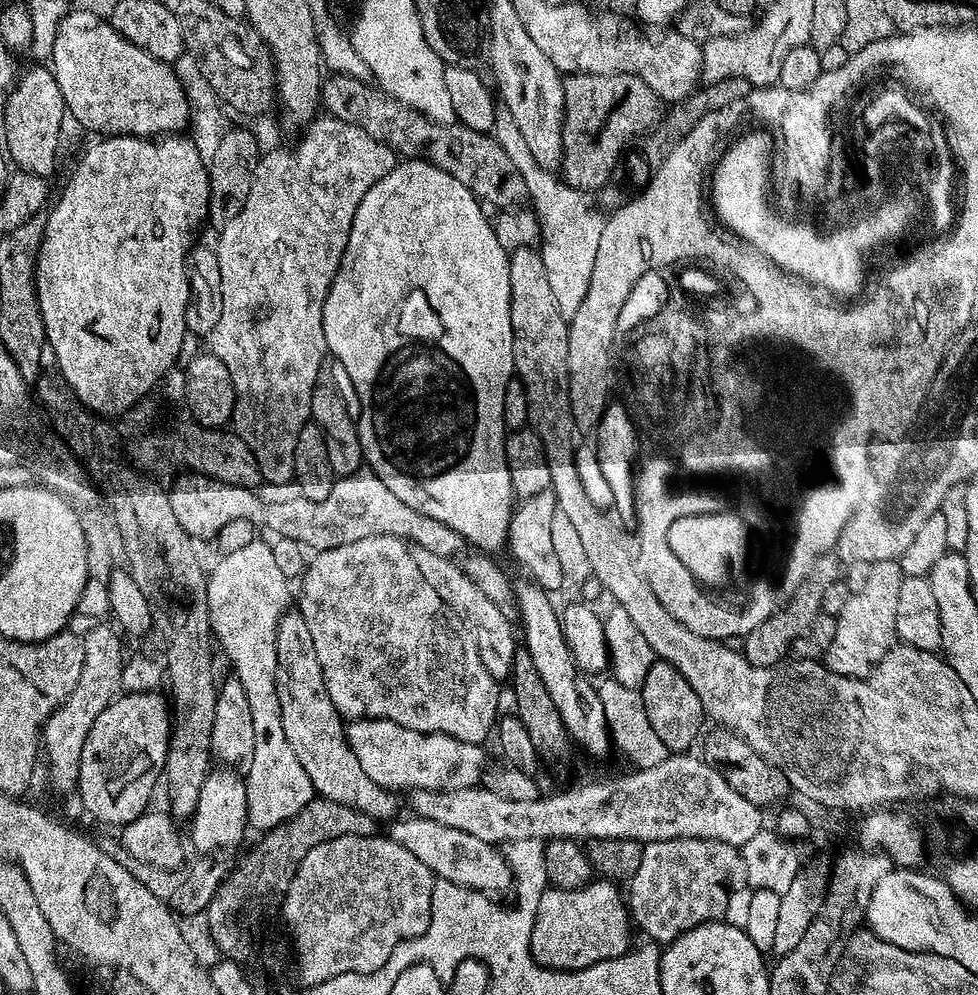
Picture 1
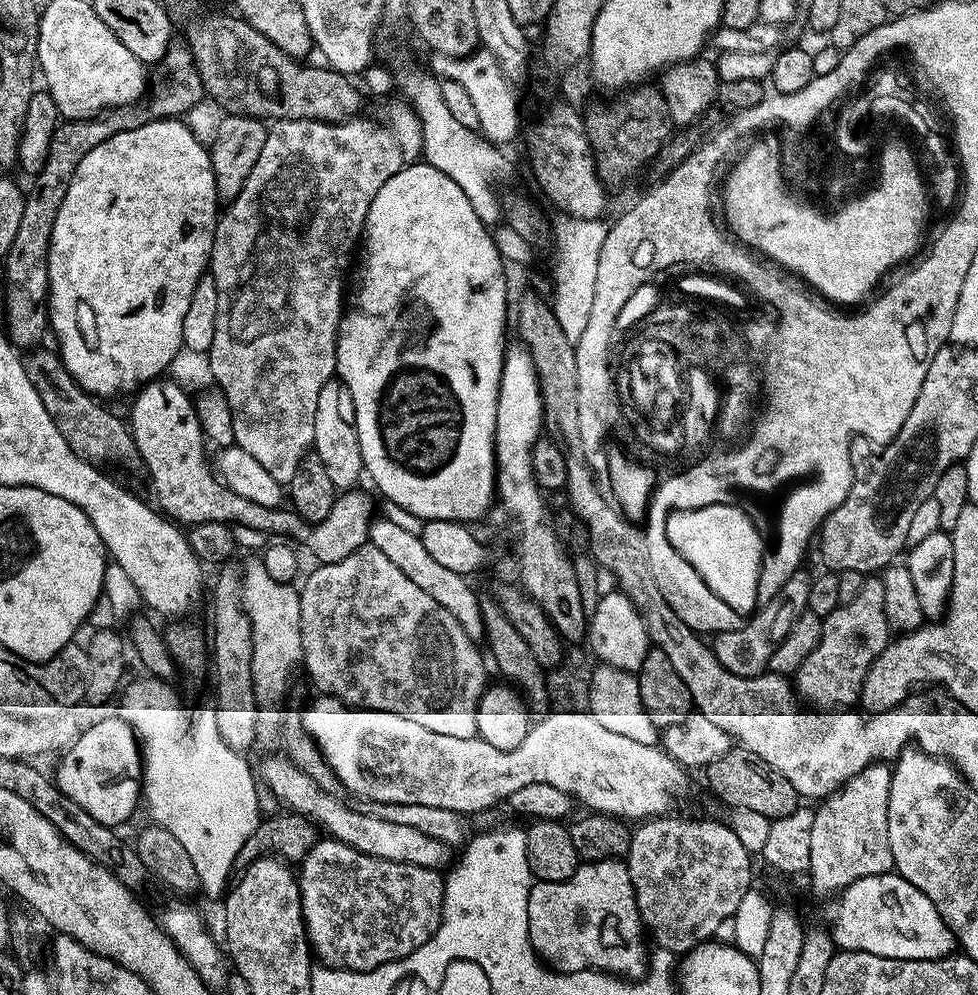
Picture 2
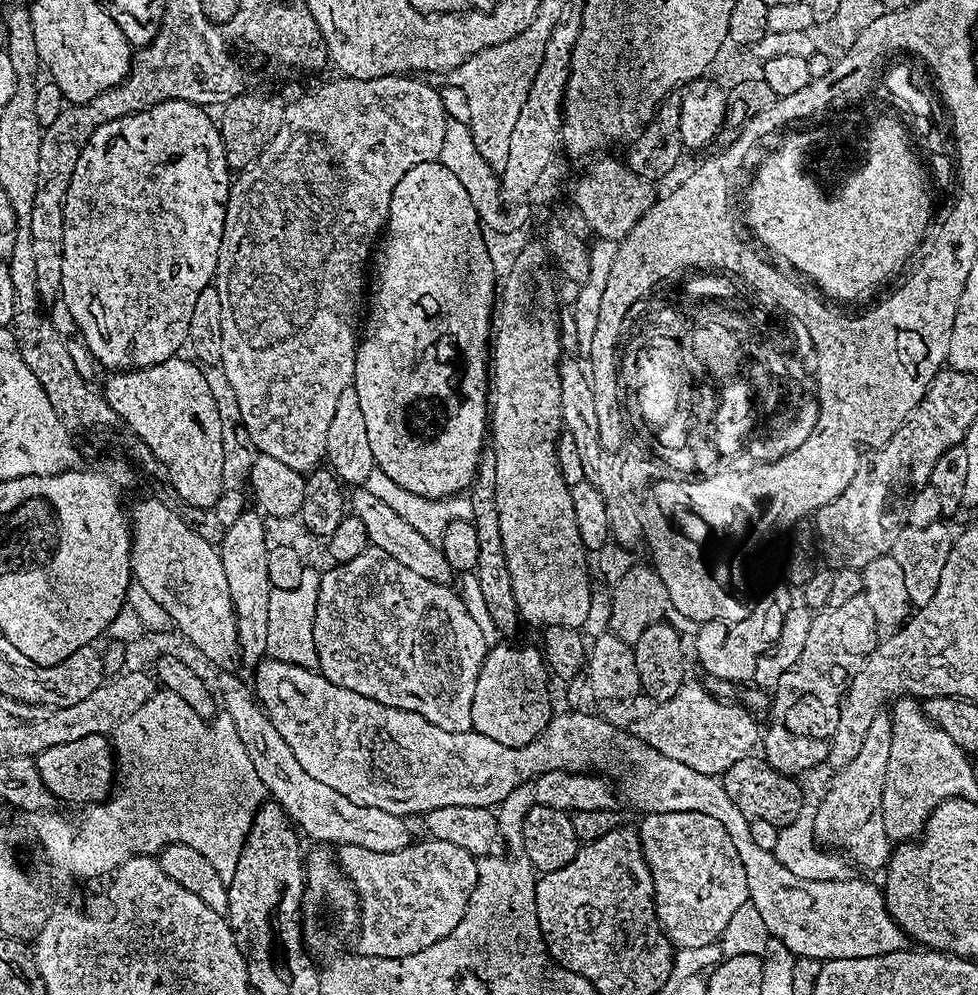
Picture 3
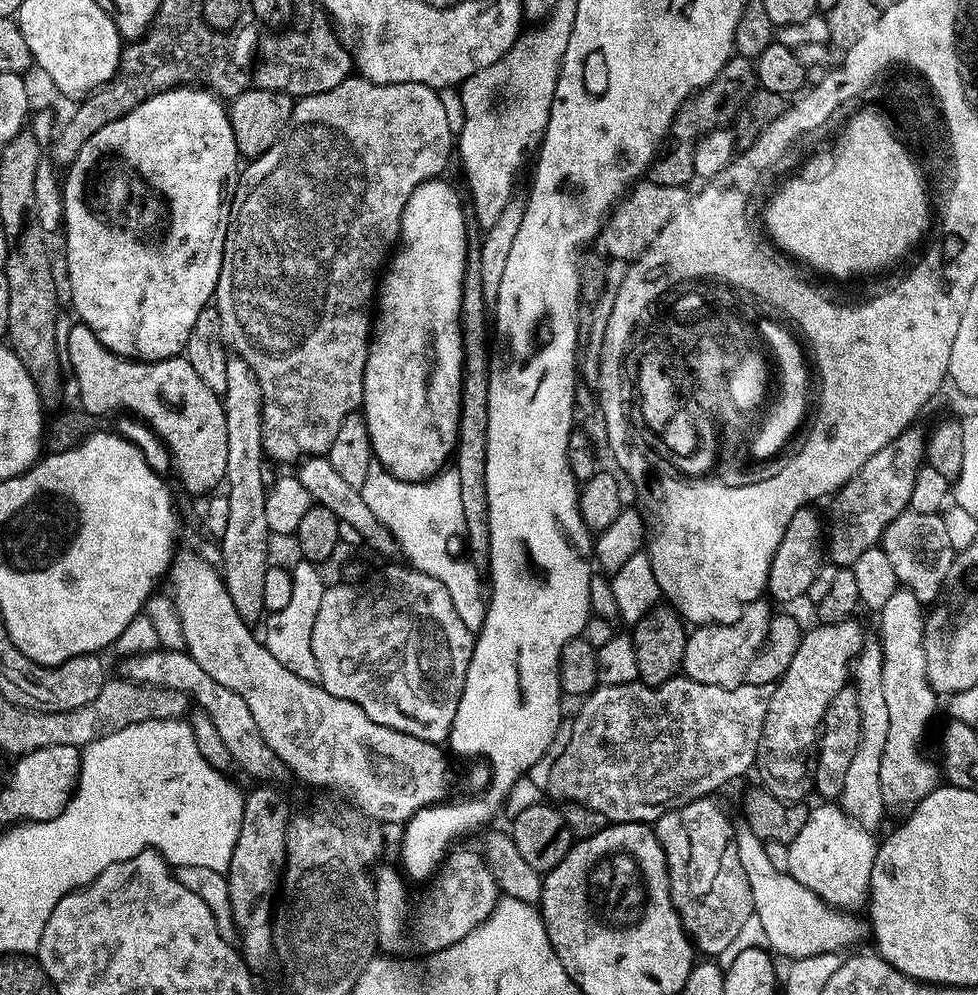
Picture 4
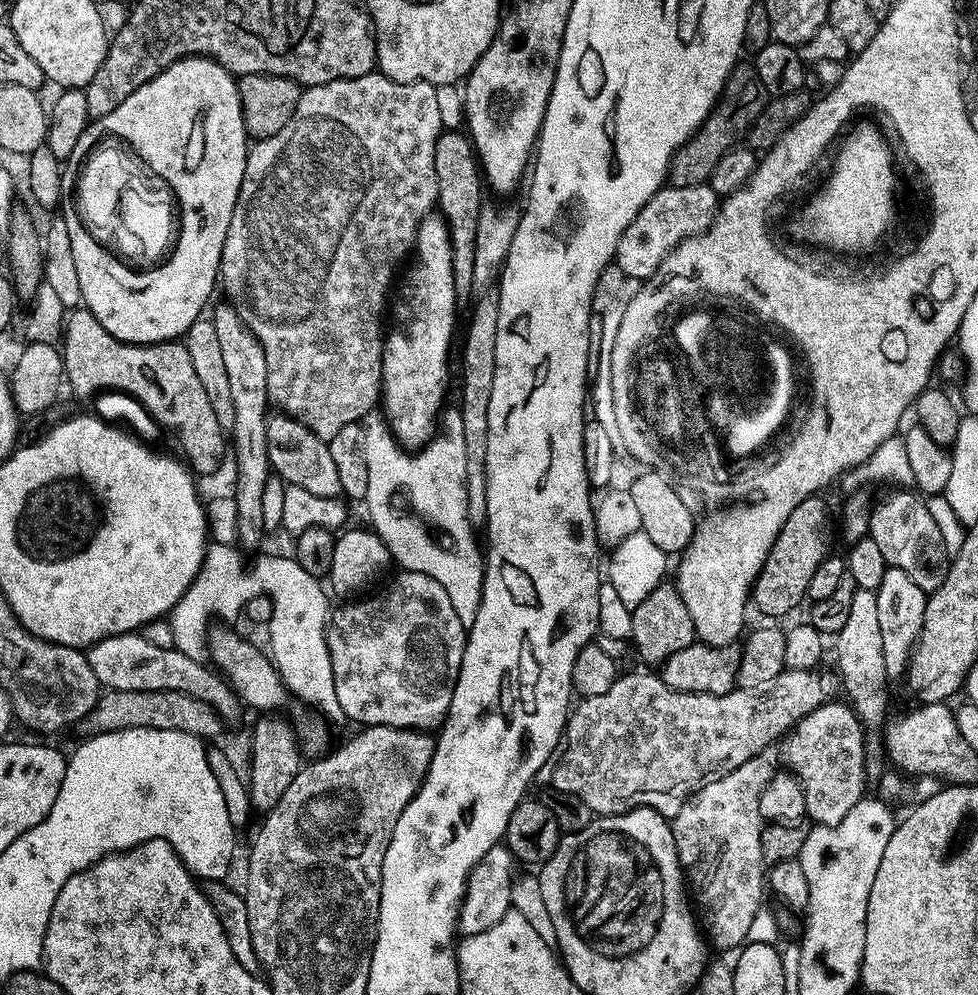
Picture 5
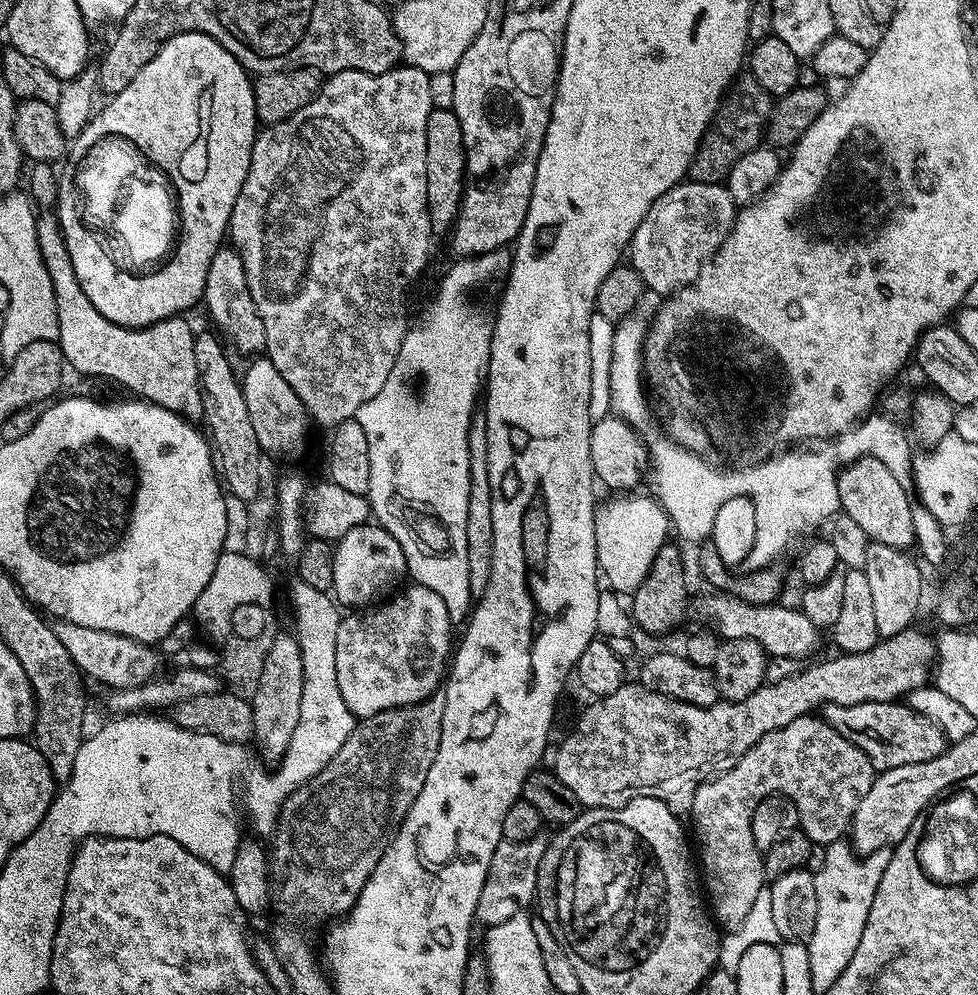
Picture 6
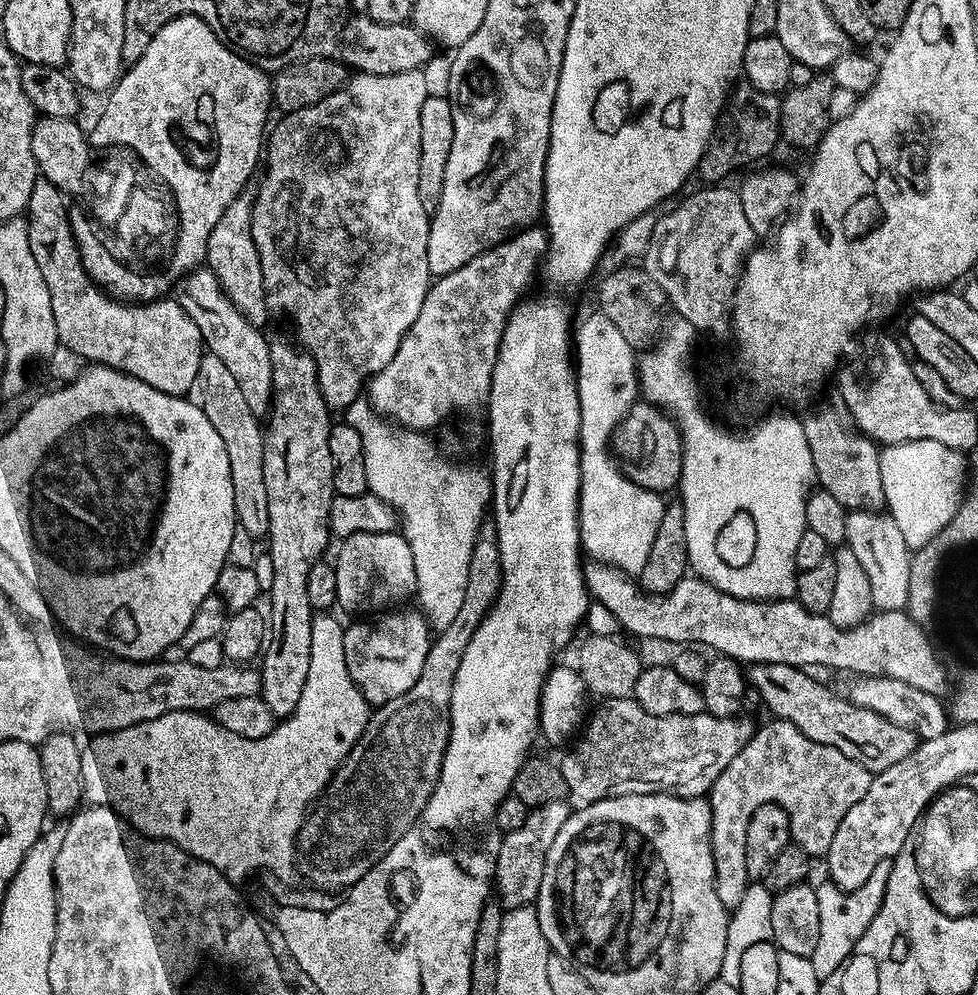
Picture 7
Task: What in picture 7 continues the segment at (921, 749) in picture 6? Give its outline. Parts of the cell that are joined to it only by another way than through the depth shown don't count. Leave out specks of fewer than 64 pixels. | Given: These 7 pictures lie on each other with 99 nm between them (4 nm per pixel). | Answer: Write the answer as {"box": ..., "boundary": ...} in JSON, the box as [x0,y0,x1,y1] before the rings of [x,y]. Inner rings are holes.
{"box":[746,664,918,773],"boundary":[[[753,664],[746,672],[751,691],[753,688],[760,695],[761,702],[772,711],[769,713],[775,719],[798,726],[806,738],[814,738],[814,742],[822,742],[822,746],[842,750],[846,758],[854,758],[854,762],[866,766],[870,773],[890,769],[915,750],[918,743],[915,732],[874,714],[872,710],[854,706],[843,695],[832,696],[831,690],[812,676],[815,675],[785,664]]]}

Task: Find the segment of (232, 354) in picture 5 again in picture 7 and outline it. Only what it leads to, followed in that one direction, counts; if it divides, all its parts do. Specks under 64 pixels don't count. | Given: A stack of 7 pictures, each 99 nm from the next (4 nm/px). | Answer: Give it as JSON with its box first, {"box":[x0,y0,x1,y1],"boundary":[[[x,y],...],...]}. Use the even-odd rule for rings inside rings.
{"box":[206,190,270,326],"boundary":[[[243,190],[226,206],[226,214],[218,218],[214,230],[210,230],[210,242],[206,267],[218,278],[226,298],[242,313],[251,324],[264,326],[270,315],[268,291],[262,282],[262,262],[258,262],[258,250],[250,230],[254,194]]]}

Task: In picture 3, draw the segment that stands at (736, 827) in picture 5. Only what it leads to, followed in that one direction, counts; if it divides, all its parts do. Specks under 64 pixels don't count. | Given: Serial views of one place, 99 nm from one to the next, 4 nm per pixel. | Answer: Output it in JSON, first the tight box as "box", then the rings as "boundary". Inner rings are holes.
{"box":[639,812,749,950],"boundary":[[[650,812],[641,815],[639,819],[640,845],[650,866],[654,882],[656,917],[660,920],[665,936],[680,950],[704,948],[712,943],[715,945],[738,908],[749,903],[746,866],[742,866],[742,858],[738,858],[738,850],[734,850],[730,834],[726,834],[726,829],[722,827],[722,822],[718,822],[718,818],[710,818],[707,814]]]}

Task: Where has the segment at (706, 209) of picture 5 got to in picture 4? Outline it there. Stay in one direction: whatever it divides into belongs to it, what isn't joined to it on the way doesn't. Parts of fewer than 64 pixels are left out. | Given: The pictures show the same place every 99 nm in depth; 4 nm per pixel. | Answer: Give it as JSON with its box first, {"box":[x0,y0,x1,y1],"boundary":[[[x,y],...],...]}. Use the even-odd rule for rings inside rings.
{"box":[600,182,685,262],"boundary":[[[651,182],[637,183],[609,213],[600,235],[600,242],[603,242],[605,248],[603,251],[611,259],[622,259],[625,262],[638,259],[652,245],[654,238],[662,230],[662,226],[666,226],[669,218],[684,207],[685,203],[684,188],[658,186]]]}

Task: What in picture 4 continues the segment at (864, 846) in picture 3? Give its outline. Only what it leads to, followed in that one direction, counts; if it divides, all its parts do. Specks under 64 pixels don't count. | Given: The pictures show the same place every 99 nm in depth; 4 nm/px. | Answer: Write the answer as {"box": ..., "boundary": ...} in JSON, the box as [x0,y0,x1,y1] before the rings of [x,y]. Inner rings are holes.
{"box":[838,638,890,826],"boundary":[[[872,638],[856,655],[850,669],[860,707],[860,745],[854,754],[854,762],[850,762],[850,770],[846,774],[846,786],[840,792],[838,803],[846,815],[860,821],[865,826],[872,826],[875,820],[886,816],[886,809],[882,802],[880,771],[882,770],[882,754],[886,750],[886,736],[890,734],[890,713],[882,691],[883,665],[883,647],[879,639]]]}

